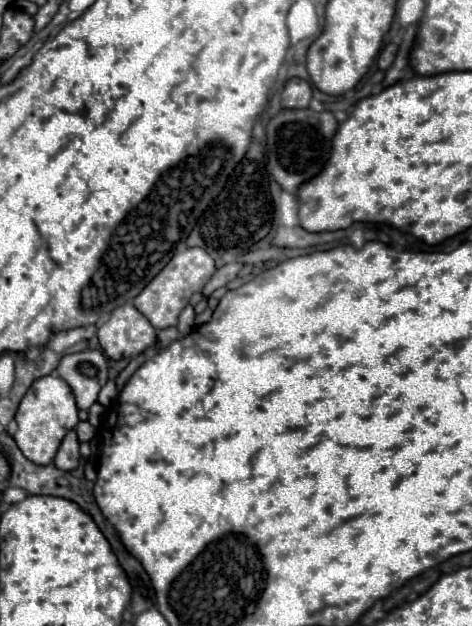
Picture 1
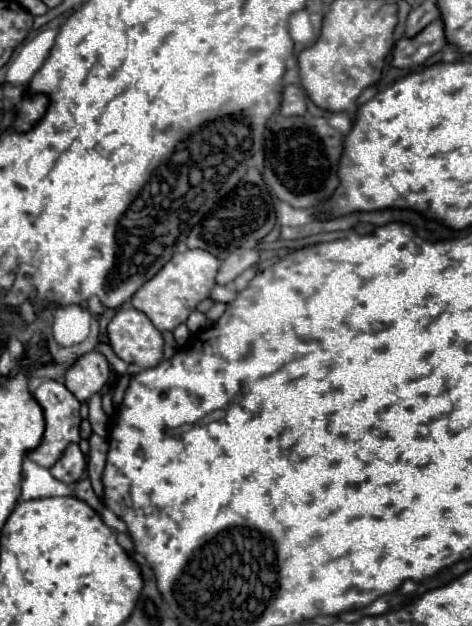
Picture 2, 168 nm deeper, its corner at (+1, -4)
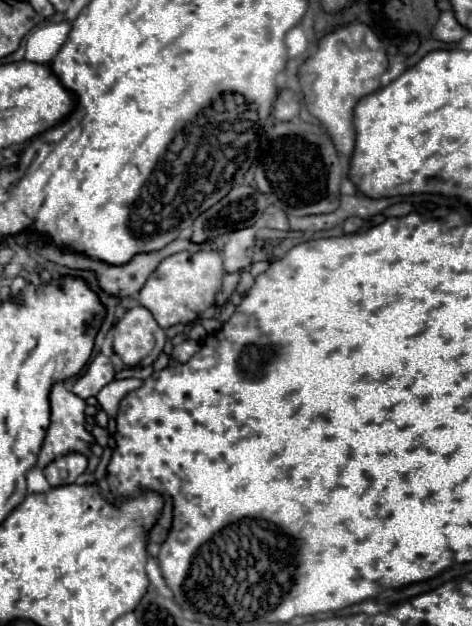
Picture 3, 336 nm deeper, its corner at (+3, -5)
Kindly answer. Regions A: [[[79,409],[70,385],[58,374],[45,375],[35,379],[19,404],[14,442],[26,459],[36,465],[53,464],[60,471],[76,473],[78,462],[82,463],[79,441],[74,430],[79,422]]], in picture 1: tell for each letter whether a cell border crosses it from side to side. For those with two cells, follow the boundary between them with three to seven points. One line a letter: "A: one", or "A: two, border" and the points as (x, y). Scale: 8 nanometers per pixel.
A: two, border (73, 430), (71, 429), (59, 443), (53, 463)

